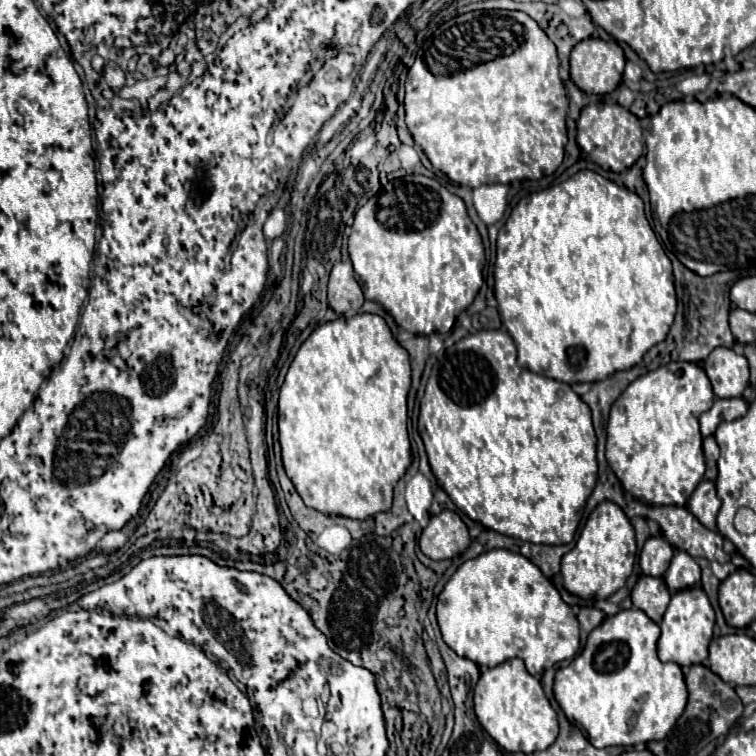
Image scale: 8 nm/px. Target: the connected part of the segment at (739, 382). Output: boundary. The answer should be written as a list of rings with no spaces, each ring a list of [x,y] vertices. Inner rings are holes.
[[[718,346],[702,366],[718,398],[742,396],[742,390],[748,384],[748,360],[744,356],[736,354],[732,348]]]

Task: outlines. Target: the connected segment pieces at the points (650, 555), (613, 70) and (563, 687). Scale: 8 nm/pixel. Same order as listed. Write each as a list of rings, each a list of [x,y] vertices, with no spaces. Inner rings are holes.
[[[648,538],[642,552],[640,552],[640,568],[648,576],[662,576],[670,560],[674,556],[674,548],[664,538]]]
[[[586,38],[570,54],[570,76],[588,94],[610,94],[624,74],[624,52],[616,42]]]
[[[620,610],[616,616],[606,618],[594,628],[586,640],[584,650],[566,666],[556,672],[554,698],[564,710],[570,722],[580,724],[588,742],[594,748],[608,746],[634,746],[640,742],[662,740],[672,730],[688,704],[688,688],[684,674],[674,662],[660,662],[656,642],[660,638],[660,626],[650,620],[642,610]]]

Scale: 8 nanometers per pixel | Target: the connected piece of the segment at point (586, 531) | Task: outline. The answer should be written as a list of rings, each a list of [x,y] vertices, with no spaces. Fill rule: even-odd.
[[[610,500],[600,502],[580,532],[576,546],[562,558],[562,580],[570,594],[586,600],[612,596],[626,584],[636,560],[636,536],[628,516]]]

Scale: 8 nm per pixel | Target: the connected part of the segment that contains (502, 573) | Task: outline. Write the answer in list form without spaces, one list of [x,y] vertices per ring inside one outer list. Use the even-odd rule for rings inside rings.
[[[490,550],[480,554],[478,558],[466,560],[446,582],[444,590],[438,596],[436,606],[438,626],[442,630],[444,642],[462,658],[470,658],[478,666],[498,666],[504,660],[520,658],[526,664],[526,670],[540,678],[554,664],[572,660],[580,648],[580,626],[570,610],[570,606],[560,598],[558,590],[550,584],[550,580],[540,572],[540,568],[524,558],[522,554],[514,554],[510,550]]]

